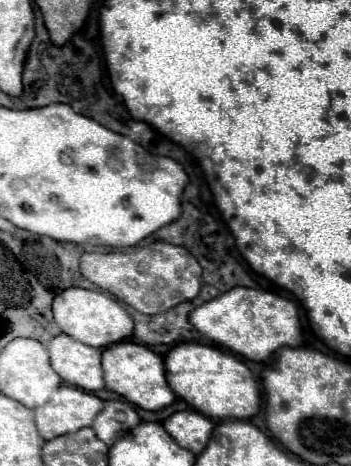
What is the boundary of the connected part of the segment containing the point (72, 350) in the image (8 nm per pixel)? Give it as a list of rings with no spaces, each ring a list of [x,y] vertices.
[[[58,334],[48,342],[50,364],[58,376],[76,388],[96,392],[104,388],[100,350],[72,340],[68,334]]]

